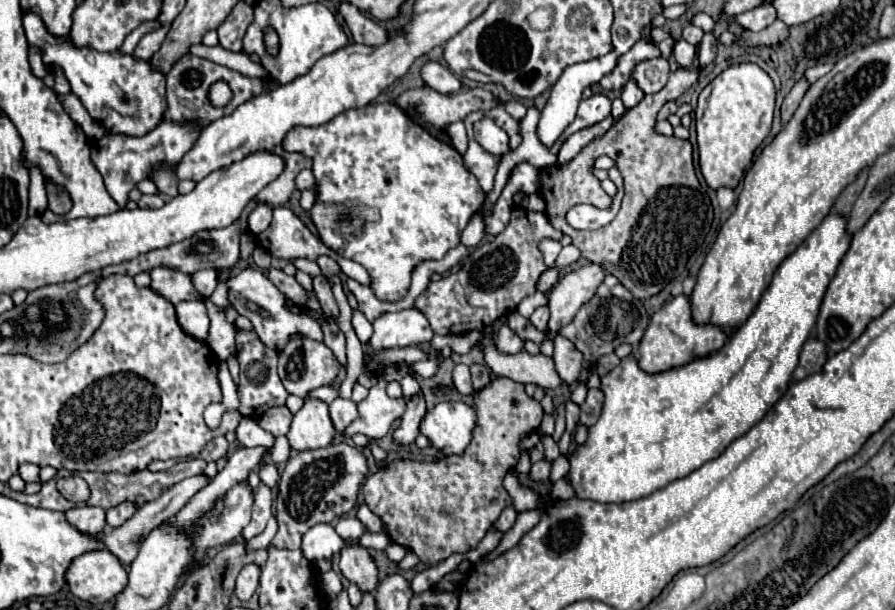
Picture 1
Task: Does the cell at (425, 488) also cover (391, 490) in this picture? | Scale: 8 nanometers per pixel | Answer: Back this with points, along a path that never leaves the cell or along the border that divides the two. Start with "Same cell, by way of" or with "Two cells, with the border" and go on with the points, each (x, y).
Same cell, by way of (405, 498)

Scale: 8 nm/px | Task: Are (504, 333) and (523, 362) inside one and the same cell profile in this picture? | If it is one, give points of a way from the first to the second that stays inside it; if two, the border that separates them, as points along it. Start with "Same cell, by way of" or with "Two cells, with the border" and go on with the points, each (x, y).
Two cells, with the border (494, 336), (495, 347), (504, 354), (514, 355), (522, 352), (524, 349)

